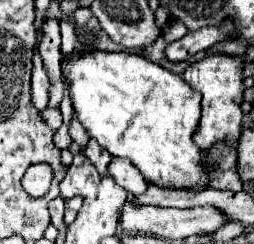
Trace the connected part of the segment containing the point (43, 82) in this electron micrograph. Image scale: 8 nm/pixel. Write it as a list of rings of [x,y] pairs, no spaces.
[[[38,44],[34,46],[34,58],[32,58],[32,106],[36,110],[44,110],[48,104],[48,76],[44,72],[44,64],[38,52]]]

